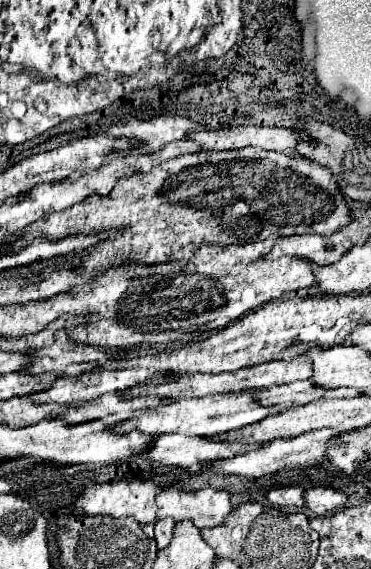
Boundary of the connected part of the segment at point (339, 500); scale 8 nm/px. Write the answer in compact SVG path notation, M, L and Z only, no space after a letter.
M314 487L304 491L304 507L314 511L316 515L336 513L344 505L346 505L346 497L340 491L326 487Z

